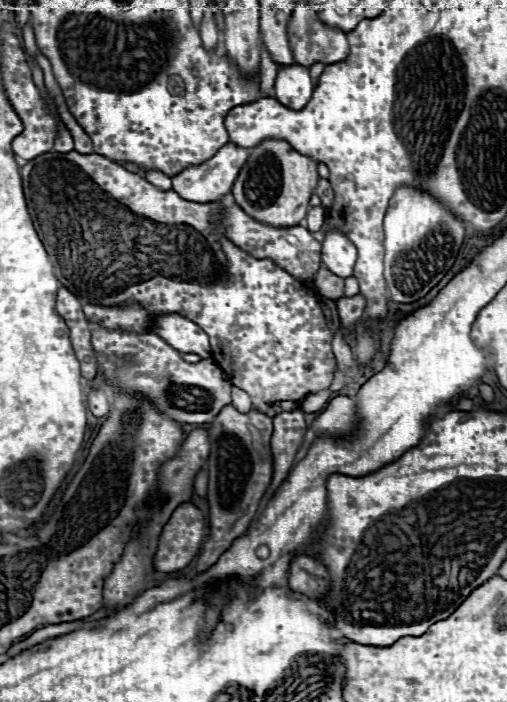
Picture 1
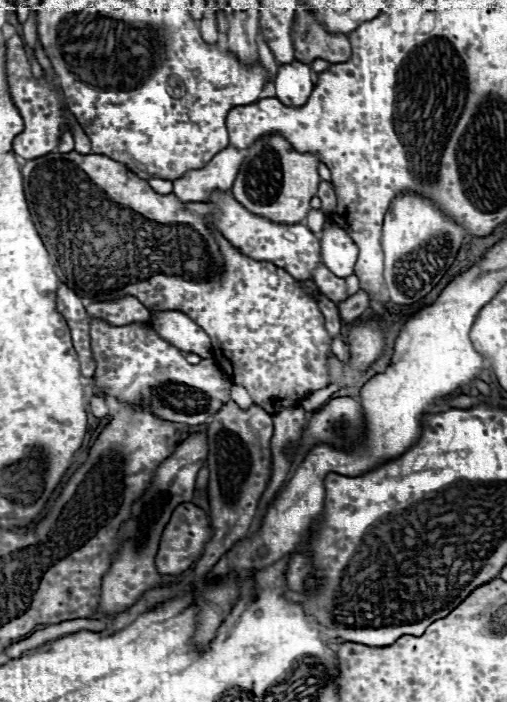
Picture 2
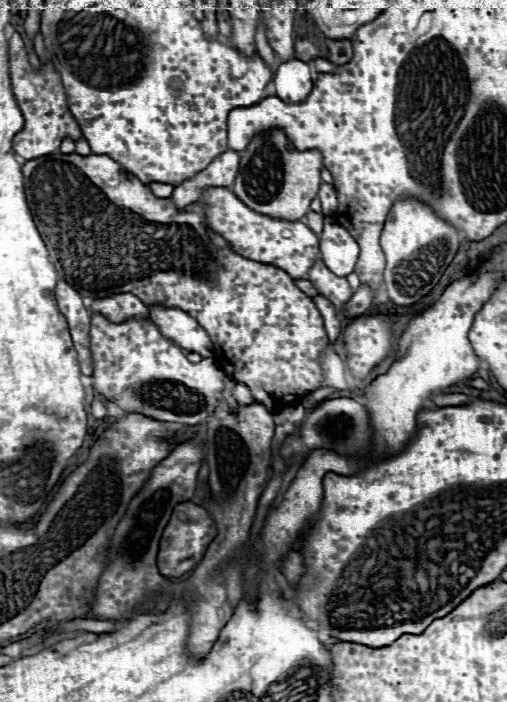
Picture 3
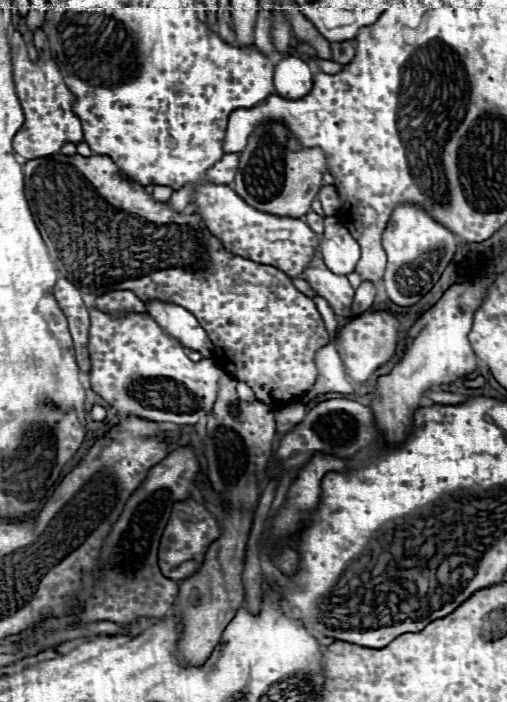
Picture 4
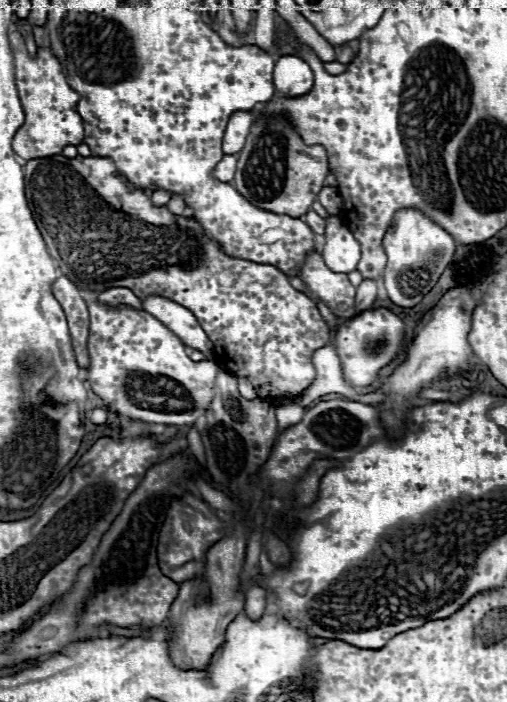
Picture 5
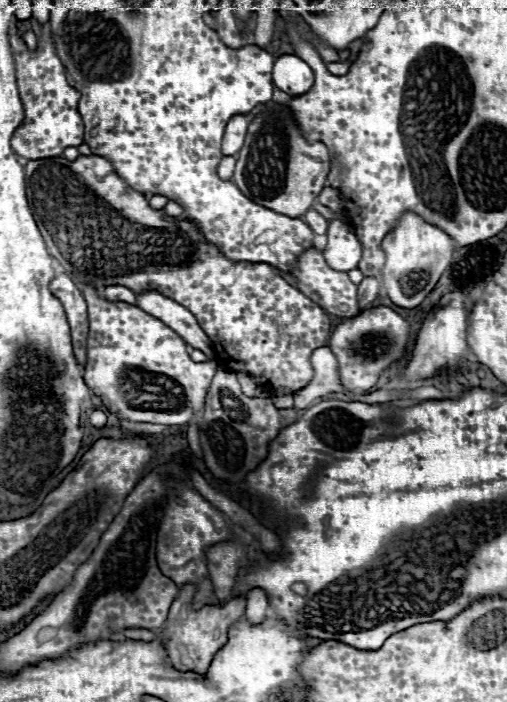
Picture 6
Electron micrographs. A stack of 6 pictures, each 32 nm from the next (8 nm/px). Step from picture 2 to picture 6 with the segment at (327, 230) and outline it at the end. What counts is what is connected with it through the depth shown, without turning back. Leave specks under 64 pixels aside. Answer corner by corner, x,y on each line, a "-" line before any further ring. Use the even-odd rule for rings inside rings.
330,220
326,234
328,234
328,244
324,248
326,262
340,272
358,268
362,256
362,244
356,238
356,234
340,220

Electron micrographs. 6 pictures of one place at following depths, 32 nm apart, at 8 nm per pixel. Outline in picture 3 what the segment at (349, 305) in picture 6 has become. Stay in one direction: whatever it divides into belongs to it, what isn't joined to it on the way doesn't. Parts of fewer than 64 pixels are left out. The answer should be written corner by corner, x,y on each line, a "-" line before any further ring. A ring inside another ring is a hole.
316,260
314,266
308,270
308,280
318,290
320,296
328,298
334,304
338,314
344,314
344,304
348,304
348,300
352,298
350,284
344,276
332,274
322,260

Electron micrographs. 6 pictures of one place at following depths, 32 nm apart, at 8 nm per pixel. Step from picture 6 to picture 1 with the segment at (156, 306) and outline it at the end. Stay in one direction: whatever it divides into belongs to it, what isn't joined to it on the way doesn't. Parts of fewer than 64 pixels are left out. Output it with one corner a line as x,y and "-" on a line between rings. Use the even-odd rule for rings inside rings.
176,312
156,316
154,318
154,332
164,338
170,346
174,346
180,352
198,354
200,358
210,358
210,342
202,328
198,328
192,320
186,316
180,316

